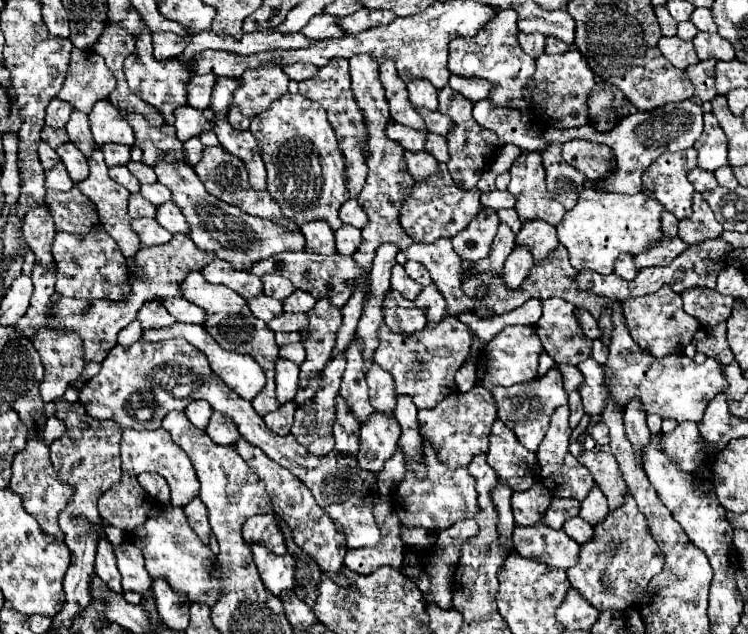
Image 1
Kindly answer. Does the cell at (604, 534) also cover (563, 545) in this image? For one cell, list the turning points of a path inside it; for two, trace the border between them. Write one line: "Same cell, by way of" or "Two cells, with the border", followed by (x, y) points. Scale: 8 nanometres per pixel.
Two cells, with the border (566, 570), (570, 569), (572, 566), (575, 566), (577, 564), (580, 553), (580, 544)

